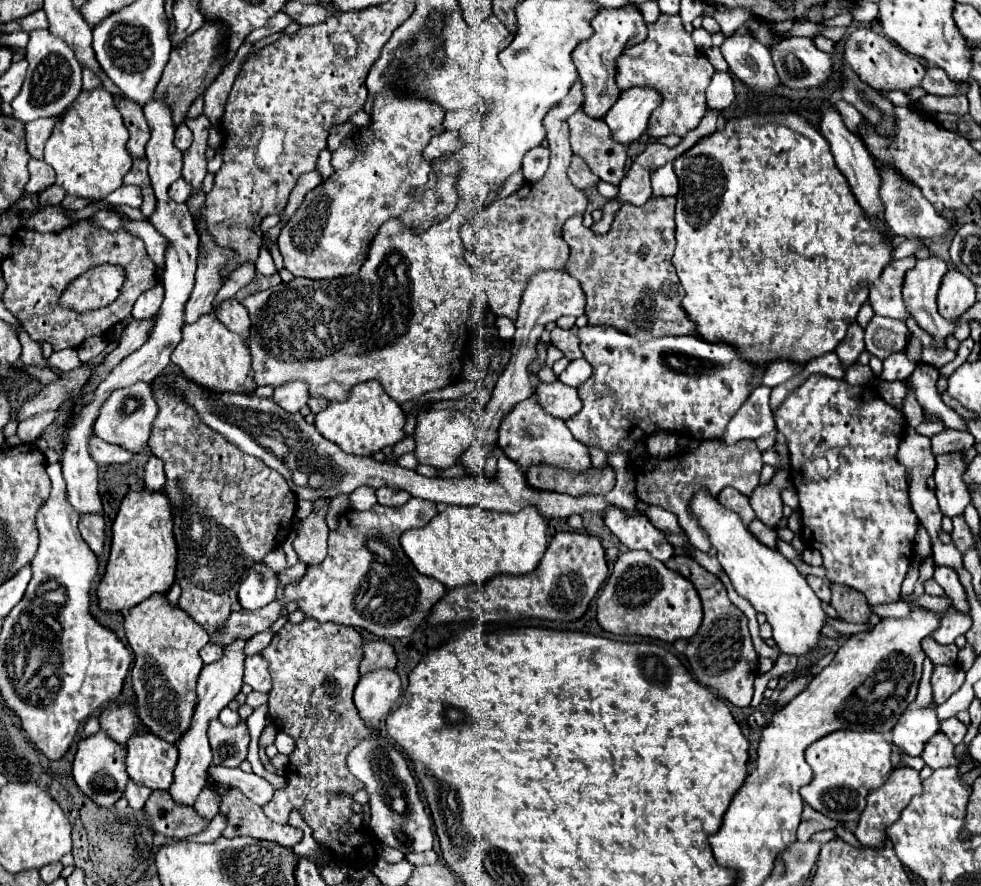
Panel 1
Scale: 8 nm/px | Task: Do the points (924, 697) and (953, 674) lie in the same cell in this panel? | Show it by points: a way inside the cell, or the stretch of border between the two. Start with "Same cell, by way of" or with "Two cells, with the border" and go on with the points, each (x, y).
Two cells, with the border (934, 701), (934, 693), (932, 692), (931, 679), (935, 665)

